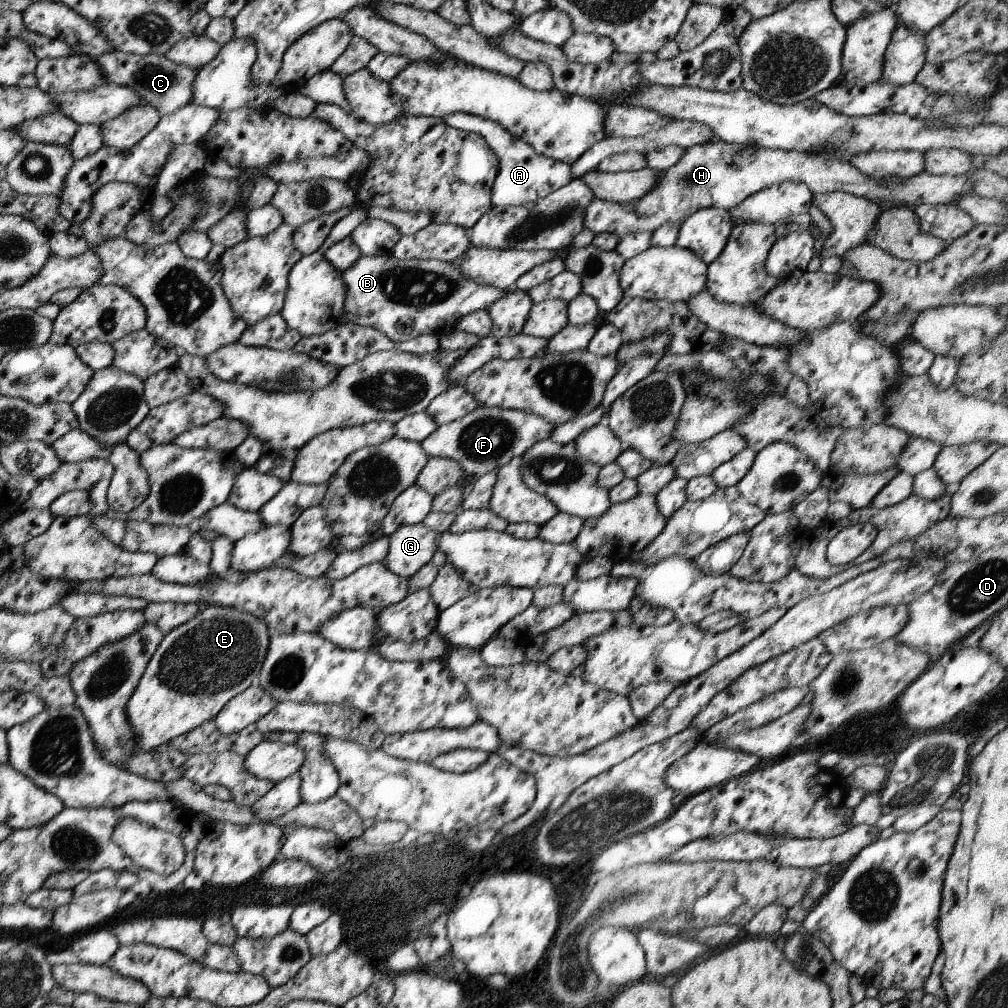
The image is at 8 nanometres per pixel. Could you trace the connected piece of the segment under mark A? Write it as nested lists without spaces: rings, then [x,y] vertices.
[[[465,113],[442,116],[438,121],[457,130],[481,136],[497,157],[497,174],[491,187],[491,202],[495,207],[519,206],[551,194],[571,181],[564,162],[537,154],[525,141],[508,133],[499,123]]]

